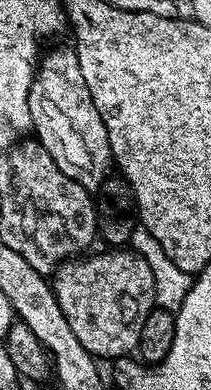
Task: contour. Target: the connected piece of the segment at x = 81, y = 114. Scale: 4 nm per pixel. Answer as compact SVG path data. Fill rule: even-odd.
M73 47L54 48L46 57L45 56L46 53L37 61L34 81L28 90L28 114L30 115L33 135L36 137L38 143L44 146L44 150L48 150L48 154L52 154L52 162L56 162L56 166L60 166L60 170L64 170L64 174L68 178L72 178L72 182L84 186L86 191L91 194L97 193L98 189L101 188L103 182L108 179L112 172L112 157L110 155L110 143L108 142L108 130L100 118L100 110L96 110L96 102L92 102L92 94L88 94L88 82L84 82L84 73L80 70L78 55L74 52Z

